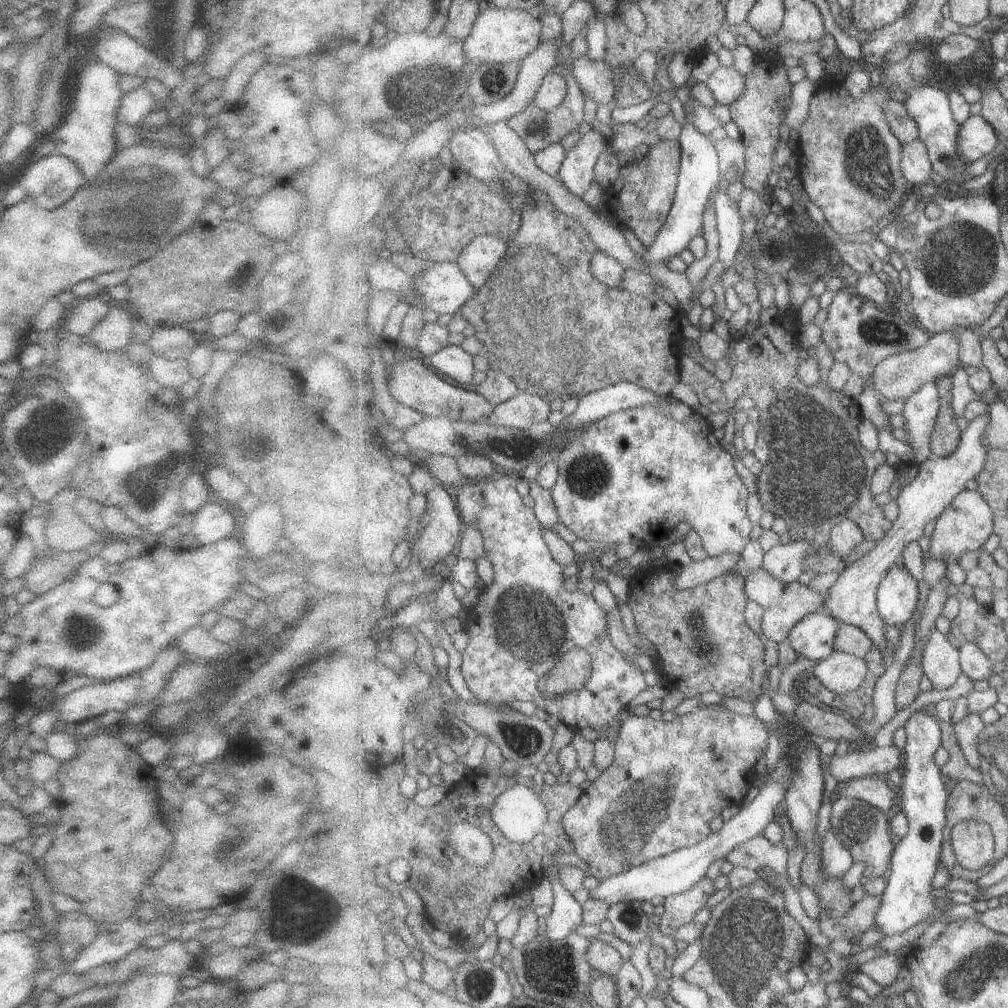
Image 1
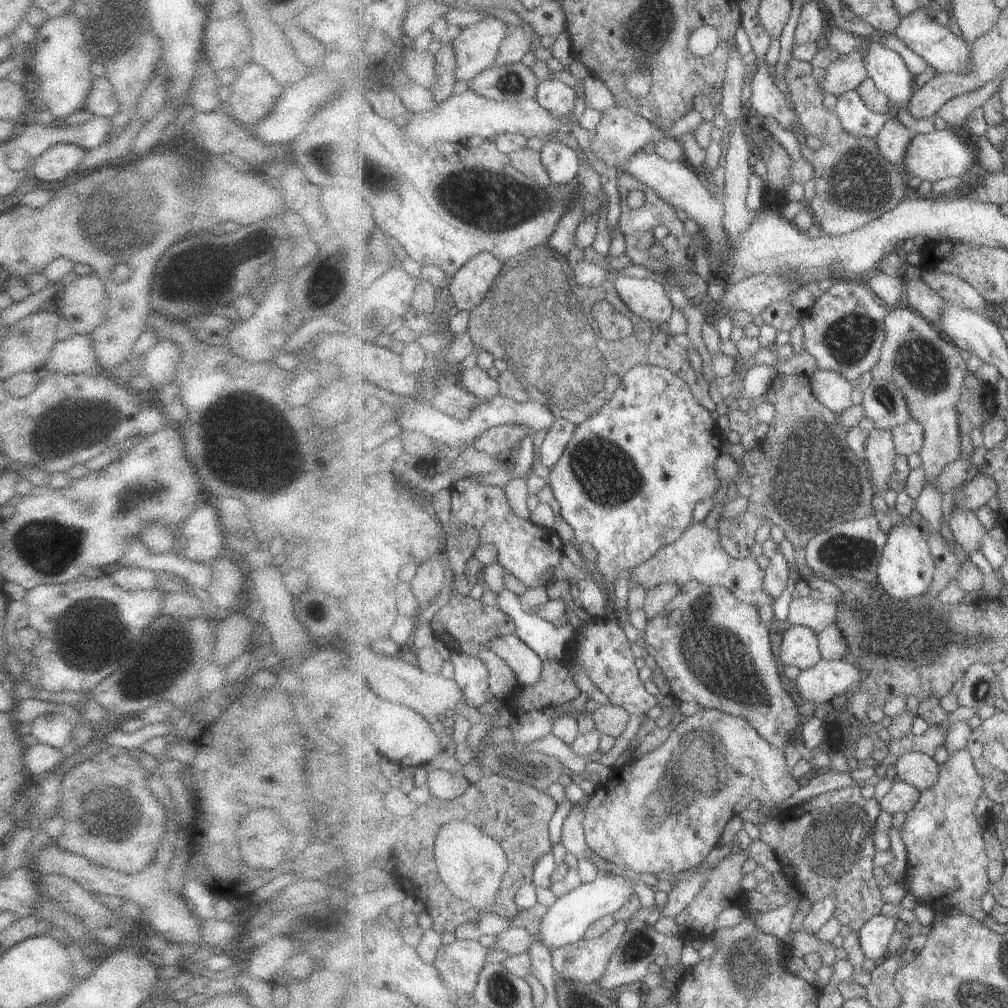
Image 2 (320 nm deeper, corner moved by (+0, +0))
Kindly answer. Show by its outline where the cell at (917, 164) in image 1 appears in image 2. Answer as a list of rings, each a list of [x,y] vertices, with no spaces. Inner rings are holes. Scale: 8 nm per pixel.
[[[890,115],[888,122],[877,136],[881,154],[893,162],[893,164],[904,164],[905,156],[907,156],[907,148],[915,137],[913,130],[905,128],[899,120]]]

